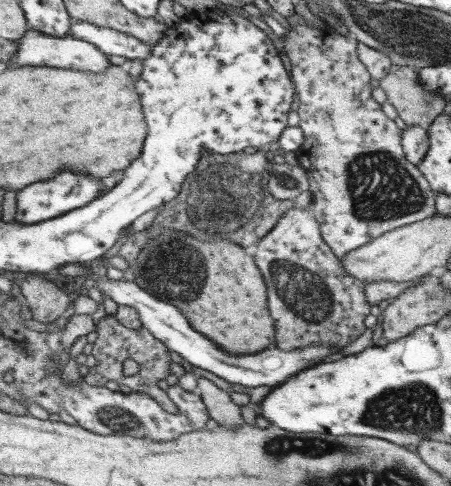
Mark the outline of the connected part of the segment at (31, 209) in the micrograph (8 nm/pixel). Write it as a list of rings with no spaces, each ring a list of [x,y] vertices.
[[[70,169],[70,171],[64,171],[62,175],[58,175],[58,179],[54,179],[54,181],[42,181],[30,189],[20,191],[16,219],[20,223],[28,225],[42,223],[87,206],[102,195],[104,195],[102,177],[94,177],[85,171]]]

